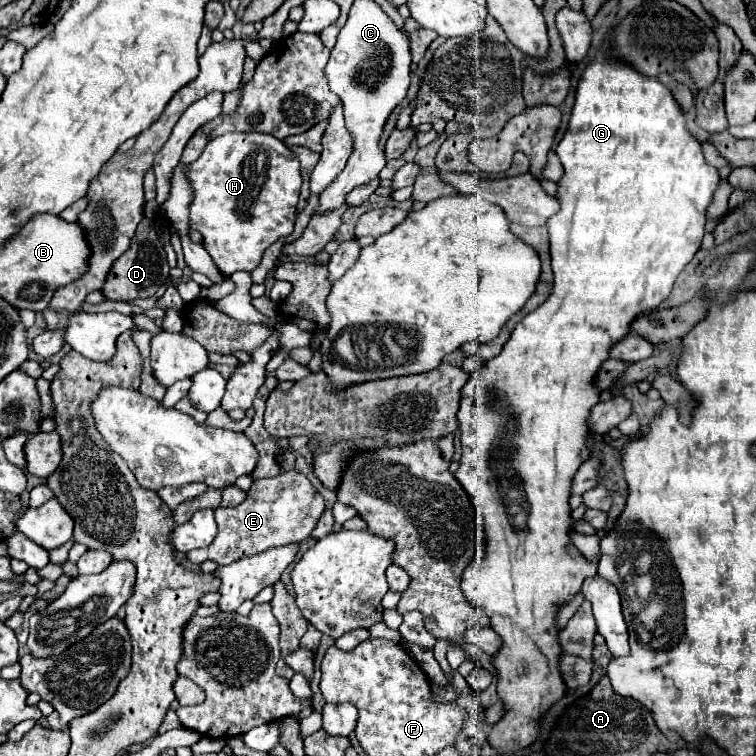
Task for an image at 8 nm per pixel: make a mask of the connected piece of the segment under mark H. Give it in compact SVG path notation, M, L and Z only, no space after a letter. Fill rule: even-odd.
M223 134L209 140L203 154L185 168L191 182L193 200L189 204L189 228L201 232L203 248L209 252L223 276L231 276L237 270L255 270L263 252L279 238L293 232L297 216L297 200L301 188L299 160L295 154L271 134Z

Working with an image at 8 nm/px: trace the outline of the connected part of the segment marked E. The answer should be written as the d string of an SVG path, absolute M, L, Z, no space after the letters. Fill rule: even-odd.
M283 472L273 478L253 480L247 490L247 498L235 508L215 508L215 522L219 526L217 538L207 548L191 550L185 558L191 564L201 564L205 560L217 562L217 566L227 566L239 558L253 556L265 552L275 546L295 544L311 536L317 520L325 510L325 502L321 494L313 488L313 484L299 472Z

